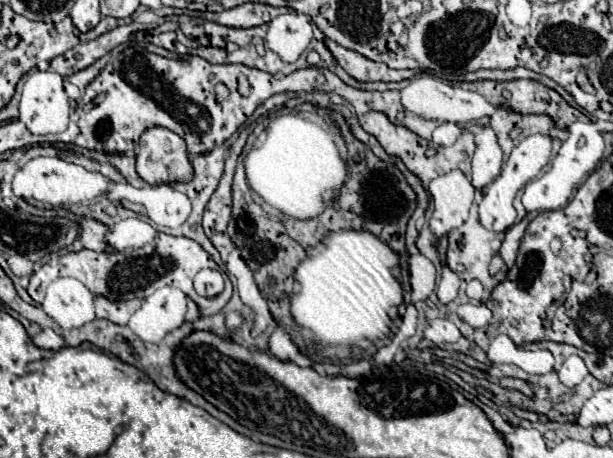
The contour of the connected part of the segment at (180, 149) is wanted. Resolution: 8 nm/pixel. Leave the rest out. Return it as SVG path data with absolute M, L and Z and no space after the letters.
M152 127L146 129L140 135L140 143L136 149L136 173L150 185L160 183L176 183L176 181L190 181L194 175L194 169L188 161L186 143L176 133L164 129L164 127Z

